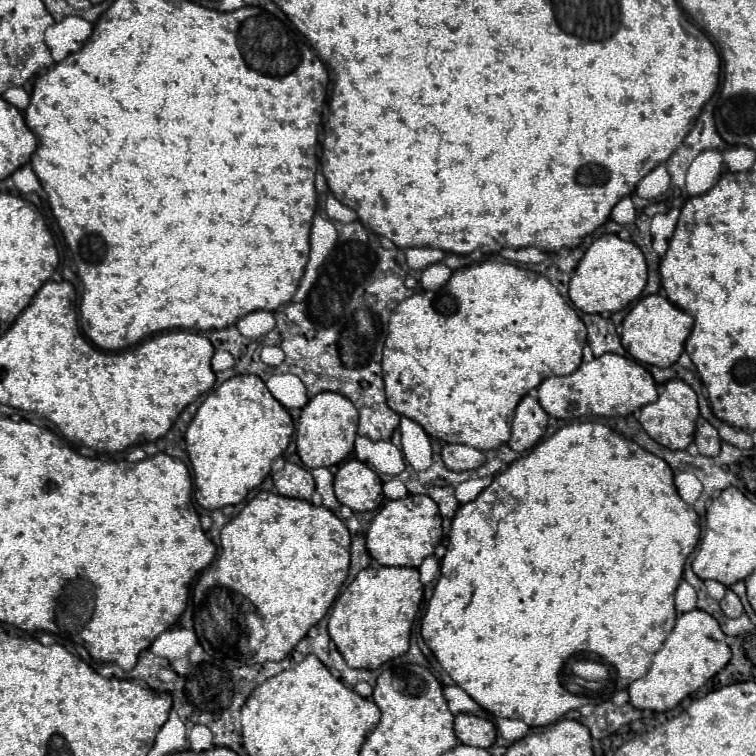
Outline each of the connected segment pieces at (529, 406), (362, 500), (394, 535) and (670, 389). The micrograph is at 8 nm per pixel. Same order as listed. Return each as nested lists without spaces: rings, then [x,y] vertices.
[[[525,394],[513,416],[513,436],[509,446],[515,452],[533,448],[546,432],[549,416],[537,398]]]
[[[357,458],[339,466],[333,486],[339,502],[347,504],[353,512],[375,511],[387,500],[375,470]]]
[[[409,494],[407,498],[387,502],[377,512],[366,535],[366,549],[385,566],[418,568],[427,556],[435,552],[442,534],[442,518],[437,504],[425,494]]]
[[[671,378],[665,382],[661,396],[653,404],[645,404],[639,410],[639,422],[641,422],[643,430],[655,442],[659,442],[667,448],[685,448],[691,442],[697,412],[699,412],[697,410],[697,396],[695,396],[693,388],[679,378]]]

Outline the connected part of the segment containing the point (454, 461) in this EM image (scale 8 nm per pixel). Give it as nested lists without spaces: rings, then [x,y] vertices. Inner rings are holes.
[[[445,444],[441,450],[443,462],[451,470],[469,470],[479,468],[487,462],[487,456],[483,450],[467,446],[467,444]]]

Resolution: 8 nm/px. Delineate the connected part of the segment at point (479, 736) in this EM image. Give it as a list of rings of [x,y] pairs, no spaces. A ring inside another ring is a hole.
[[[465,712],[457,714],[455,720],[453,720],[453,730],[455,730],[455,736],[463,744],[469,744],[469,746],[487,748],[495,740],[493,722],[489,722],[485,718],[479,718],[475,714],[465,714]]]

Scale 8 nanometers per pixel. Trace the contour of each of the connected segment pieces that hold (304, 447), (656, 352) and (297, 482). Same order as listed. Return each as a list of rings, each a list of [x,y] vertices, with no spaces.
[[[319,392],[301,410],[296,425],[296,446],[299,458],[309,468],[317,466],[331,466],[345,458],[345,454],[353,448],[353,442],[357,438],[357,424],[359,424],[359,412],[355,404],[337,392]]]
[[[647,294],[625,316],[621,344],[629,354],[633,354],[641,362],[655,364],[655,366],[669,366],[683,352],[683,344],[691,328],[693,328],[693,316],[689,316],[679,306],[671,304],[661,294]]]
[[[287,464],[283,470],[275,472],[273,476],[275,476],[275,486],[277,486],[279,494],[311,500],[311,494],[315,492],[315,482],[307,470],[299,468],[295,464]]]

